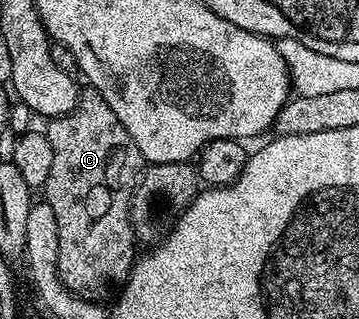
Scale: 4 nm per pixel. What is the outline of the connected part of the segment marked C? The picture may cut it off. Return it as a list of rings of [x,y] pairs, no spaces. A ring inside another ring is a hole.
[[[94,90],[80,91],[77,106],[69,114],[48,119],[46,124],[45,135],[53,146],[53,166],[45,185],[45,200],[57,218],[59,276],[69,291],[78,294],[86,293],[86,288],[93,287],[98,280],[122,281],[137,258],[137,241],[131,228],[131,191],[141,175],[144,158],[125,126],[117,122],[109,102]]]

